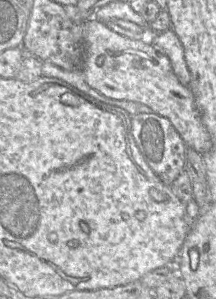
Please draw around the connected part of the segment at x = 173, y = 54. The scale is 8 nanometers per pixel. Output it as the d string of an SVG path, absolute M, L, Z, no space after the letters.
M166 29L156 35L152 45L161 50L170 59L173 71L178 80L185 86L191 82L191 75L185 60L184 47L173 29Z

